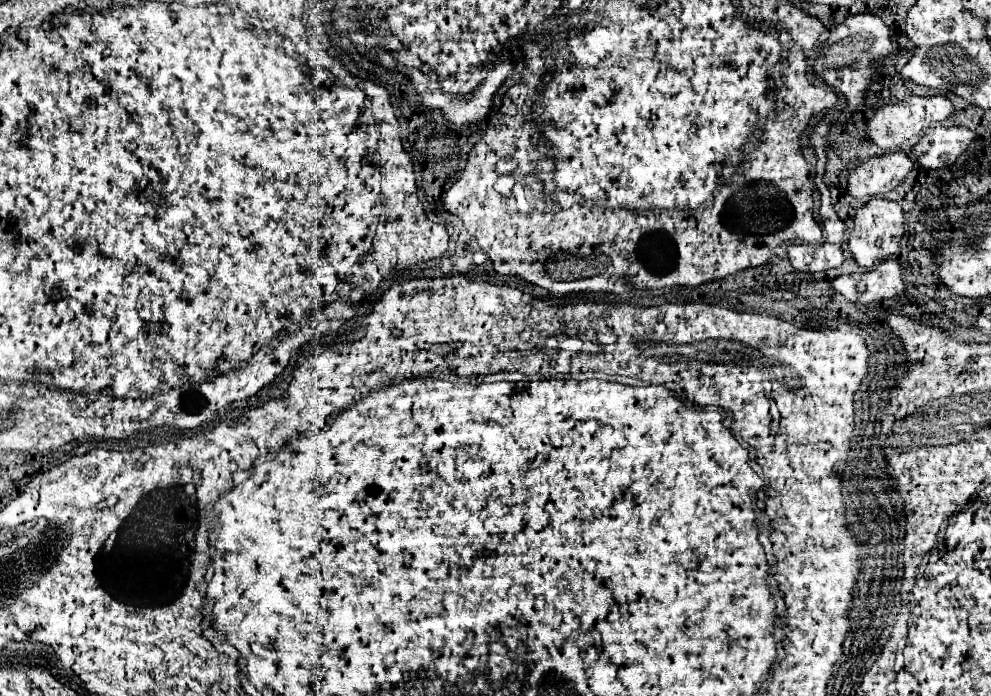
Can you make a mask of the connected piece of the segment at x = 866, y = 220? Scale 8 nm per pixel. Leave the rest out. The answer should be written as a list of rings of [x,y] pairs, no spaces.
[[[872,198],[854,214],[854,230],[848,236],[848,250],[858,266],[872,268],[880,260],[886,260],[900,250],[902,234],[904,234],[904,212],[900,204],[884,198]]]

